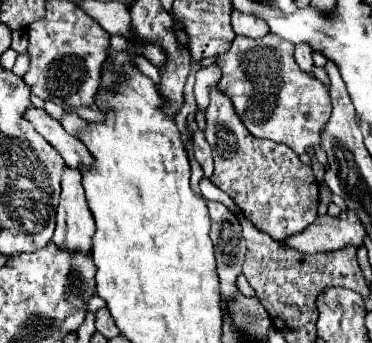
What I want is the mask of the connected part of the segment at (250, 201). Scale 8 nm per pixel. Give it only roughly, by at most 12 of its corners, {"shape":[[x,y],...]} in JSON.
{"shape":[[211,88],[211,182],[283,242],[315,220],[319,184],[285,144],[251,136]]}

